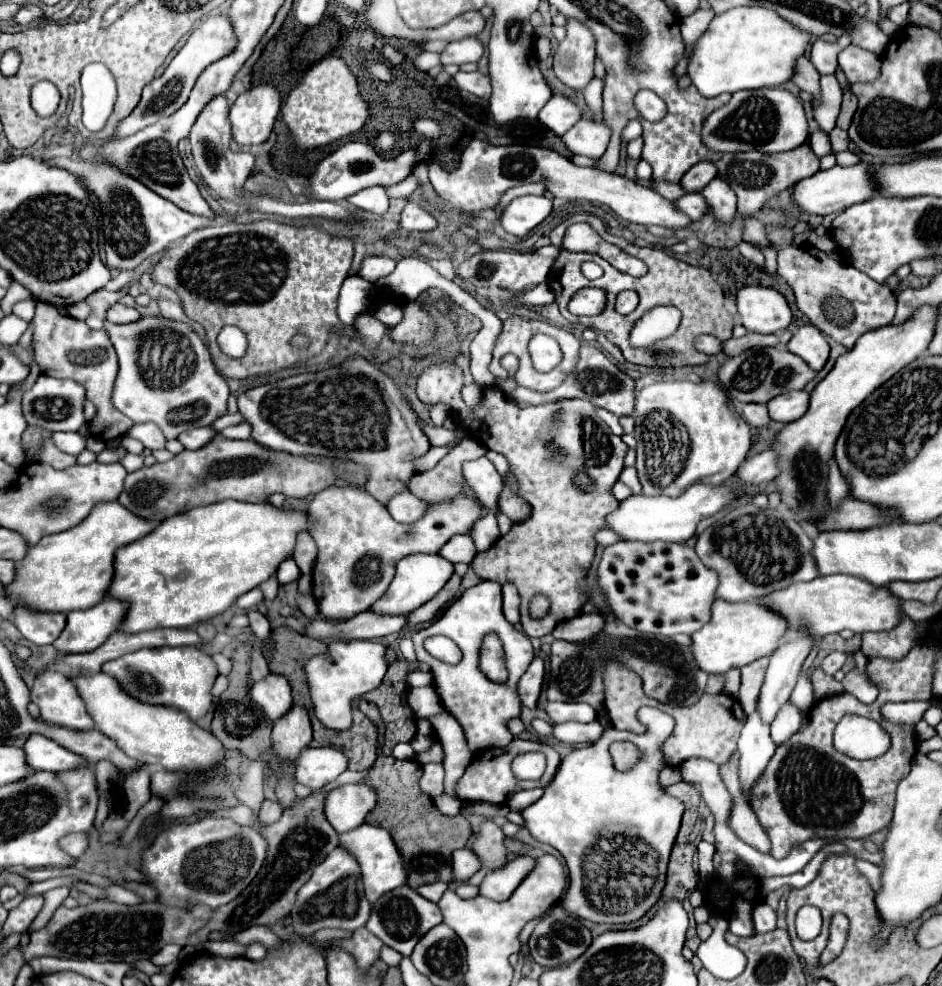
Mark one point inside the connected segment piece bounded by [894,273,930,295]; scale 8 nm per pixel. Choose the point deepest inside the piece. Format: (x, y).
(911, 281)

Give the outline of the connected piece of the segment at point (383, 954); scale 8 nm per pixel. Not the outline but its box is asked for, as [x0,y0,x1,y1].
[380,947,402,967]

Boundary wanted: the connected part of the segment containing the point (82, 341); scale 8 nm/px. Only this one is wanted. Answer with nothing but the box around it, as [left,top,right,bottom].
[32,301,134,441]

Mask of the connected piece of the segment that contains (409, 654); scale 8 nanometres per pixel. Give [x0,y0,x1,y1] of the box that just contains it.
[399,637,416,663]

